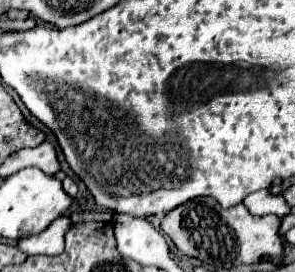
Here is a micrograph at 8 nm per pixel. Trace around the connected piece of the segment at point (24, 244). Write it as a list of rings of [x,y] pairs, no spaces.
[[[63,215],[39,235],[17,239],[17,247],[27,255],[59,255],[63,251],[63,235],[67,233],[67,227],[71,227],[71,219]]]

